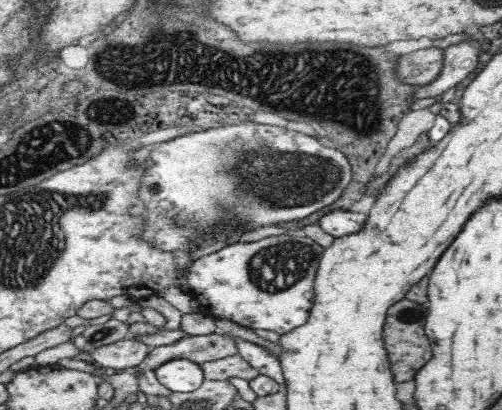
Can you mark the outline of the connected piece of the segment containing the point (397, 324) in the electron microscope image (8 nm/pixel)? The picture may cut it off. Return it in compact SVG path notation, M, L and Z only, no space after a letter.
M407 299L395 302L387 312L383 327L383 342L388 354L391 371L396 383L415 378L417 371L431 359L431 343L425 333L426 305Z

